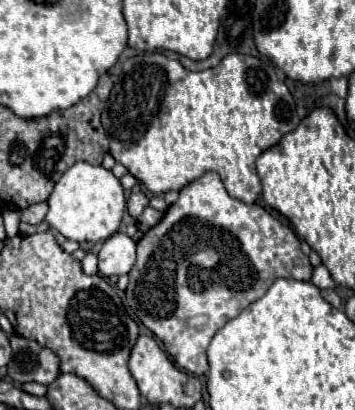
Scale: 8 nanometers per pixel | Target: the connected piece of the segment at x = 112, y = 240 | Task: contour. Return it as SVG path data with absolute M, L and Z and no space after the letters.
M125 233L111 235L97 253L99 275L127 275L135 265L135 241Z

